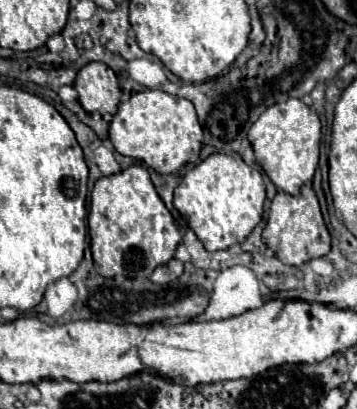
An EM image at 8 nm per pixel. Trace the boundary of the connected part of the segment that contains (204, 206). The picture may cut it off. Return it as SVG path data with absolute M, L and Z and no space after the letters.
M211 154L197 166L193 166L181 180L173 194L173 207L189 224L189 228L201 238L203 246L209 252L225 250L231 244L241 244L251 234L251 230L261 222L263 214L263 202L265 202L265 184L261 178L261 172L245 164L241 158L233 158L227 154Z

